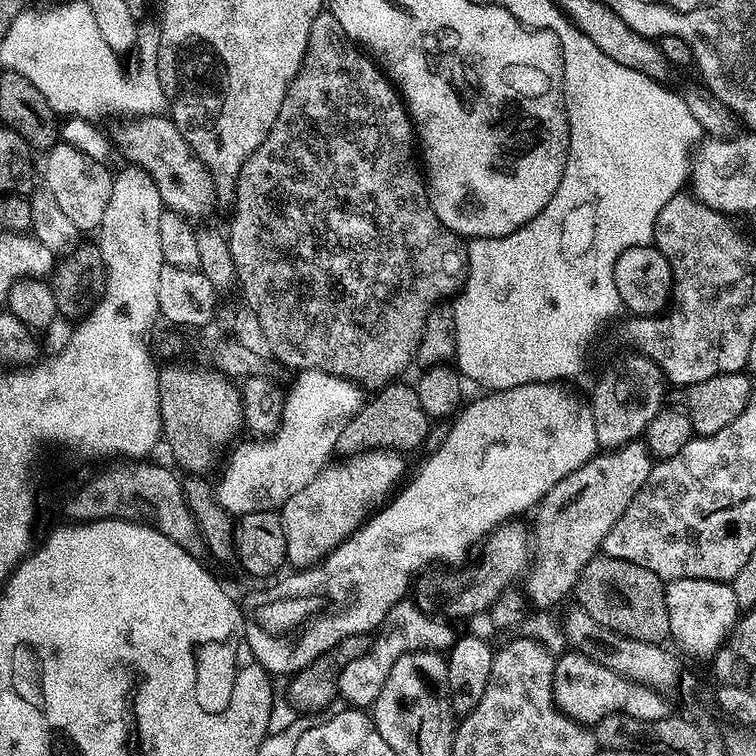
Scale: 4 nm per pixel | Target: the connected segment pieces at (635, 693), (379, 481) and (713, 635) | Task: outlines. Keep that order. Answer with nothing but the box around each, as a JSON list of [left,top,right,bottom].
[[552,650,674,726],[278,448,405,570],[666,578,742,657]]

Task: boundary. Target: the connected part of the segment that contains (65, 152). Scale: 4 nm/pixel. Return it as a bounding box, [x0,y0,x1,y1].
[43,142,114,230]

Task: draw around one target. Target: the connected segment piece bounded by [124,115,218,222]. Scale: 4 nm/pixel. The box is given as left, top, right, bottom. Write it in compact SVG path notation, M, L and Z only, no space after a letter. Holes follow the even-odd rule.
M167 115L149 116L139 122L132 122L124 132L124 144L128 147L129 161L145 168L158 186L165 209L199 222L218 205L218 189L211 172L194 154L190 142L182 138L182 130ZM140 135L144 135L144 148L140 145Z

